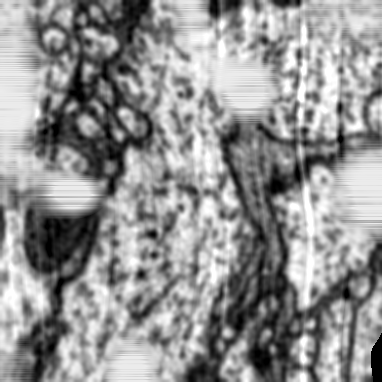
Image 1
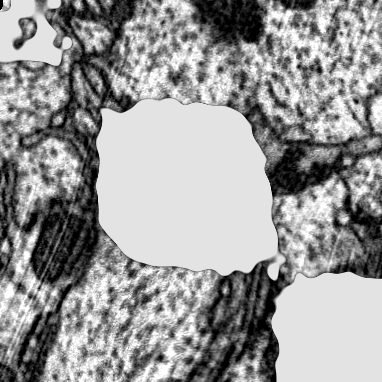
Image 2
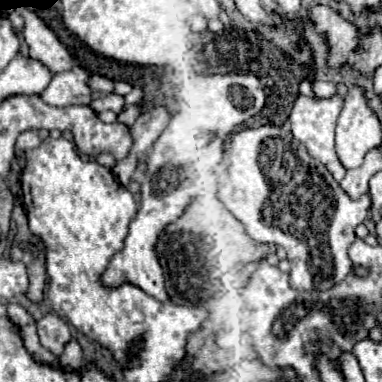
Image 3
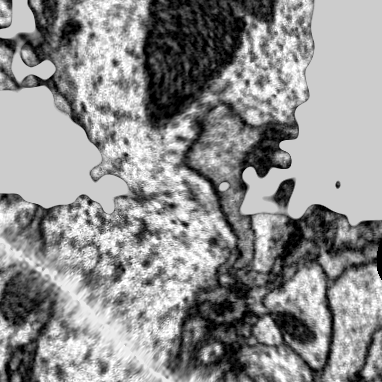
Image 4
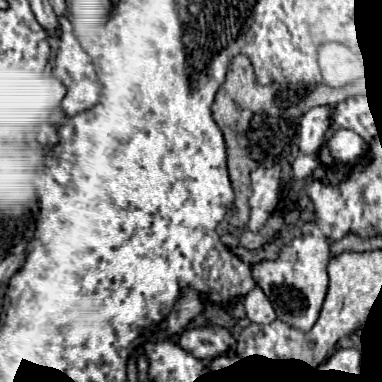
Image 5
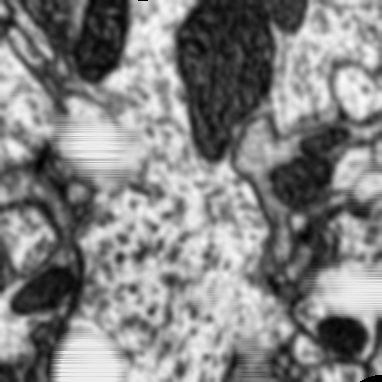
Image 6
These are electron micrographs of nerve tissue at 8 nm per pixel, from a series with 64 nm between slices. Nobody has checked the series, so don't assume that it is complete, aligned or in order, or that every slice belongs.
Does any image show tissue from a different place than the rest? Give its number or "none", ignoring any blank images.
3

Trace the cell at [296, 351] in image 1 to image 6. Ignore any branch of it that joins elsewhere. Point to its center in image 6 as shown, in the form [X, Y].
[304, 351]

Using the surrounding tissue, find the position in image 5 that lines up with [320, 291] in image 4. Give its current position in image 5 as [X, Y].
[316, 265]

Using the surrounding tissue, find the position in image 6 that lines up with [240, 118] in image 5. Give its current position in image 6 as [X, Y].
[262, 170]

